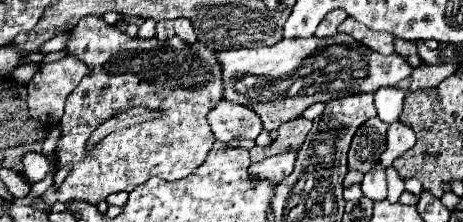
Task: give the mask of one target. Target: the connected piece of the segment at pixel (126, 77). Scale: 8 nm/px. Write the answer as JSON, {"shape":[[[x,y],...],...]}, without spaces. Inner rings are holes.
{"shape":[[[83,17],[71,29],[67,51],[89,67],[89,75],[81,79],[81,83],[67,97],[65,103],[65,113],[61,117],[63,133],[61,139],[57,141],[55,161],[59,169],[69,165],[71,171],[67,179],[61,183],[61,187],[51,193],[53,201],[65,203],[71,199],[79,199],[97,205],[107,195],[119,191],[131,191],[153,175],[167,181],[183,179],[205,161],[207,149],[211,149],[211,141],[215,141],[211,125],[207,121],[207,113],[223,99],[223,75],[221,75],[223,71],[221,71],[221,63],[217,61],[217,53],[213,49],[207,49],[199,41],[189,45],[179,37],[171,37],[167,41],[159,41],[157,37],[151,39],[129,37],[127,33],[119,31],[117,25],[105,23],[103,17]],[[131,107],[157,109],[161,115],[145,123],[137,123],[133,127],[109,133],[93,149],[87,149],[89,137],[103,121],[107,121],[113,113]]]}

